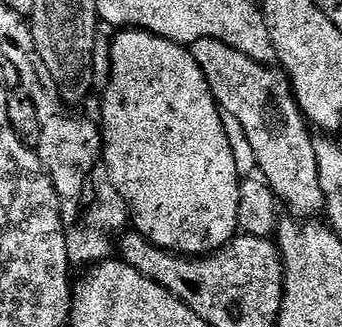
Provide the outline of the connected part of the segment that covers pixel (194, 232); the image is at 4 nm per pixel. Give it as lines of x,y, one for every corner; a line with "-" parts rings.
125,29
114,34
115,42
111,45
111,82
107,85
107,94
103,97
103,163
117,187
117,191
125,199
130,216
133,218
133,229
159,248
171,253
198,258
200,255
215,253
216,250
232,244
233,238
240,232
238,221
239,187
241,174
235,162
235,149
227,138
227,129
223,126
224,114
216,101
209,83
205,79
203,69
197,67
197,59
193,59
190,48
173,43
164,37
158,37
146,29

